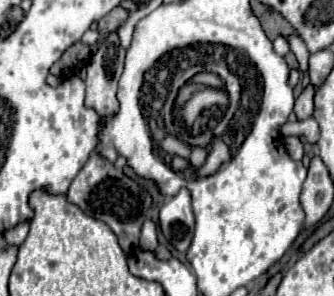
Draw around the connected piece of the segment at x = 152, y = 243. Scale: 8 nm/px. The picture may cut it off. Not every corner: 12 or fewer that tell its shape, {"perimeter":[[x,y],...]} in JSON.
{"perimeter":[[152,219],[142,225],[140,247],[154,251],[158,247],[156,225]]}

